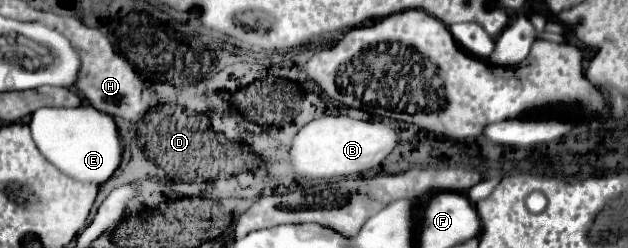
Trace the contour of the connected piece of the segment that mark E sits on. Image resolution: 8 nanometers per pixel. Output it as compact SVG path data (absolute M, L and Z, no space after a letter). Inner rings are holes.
M42 107L30 121L32 139L40 153L64 175L76 181L88 181L102 185L120 165L120 141L116 123L110 115L98 113L94 107Z

